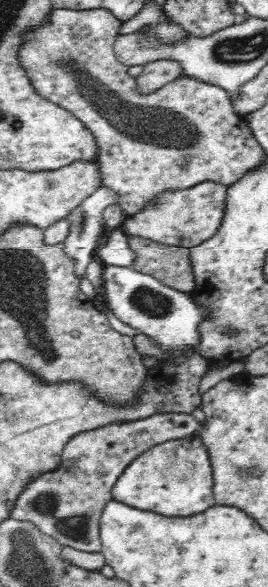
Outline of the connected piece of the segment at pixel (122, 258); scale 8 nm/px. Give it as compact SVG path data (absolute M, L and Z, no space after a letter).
M113 228L107 234L105 244L97 250L97 256L103 260L105 266L119 266L119 268L133 268L139 254L129 246L129 234L123 228Z

